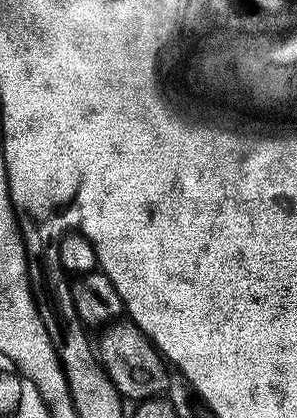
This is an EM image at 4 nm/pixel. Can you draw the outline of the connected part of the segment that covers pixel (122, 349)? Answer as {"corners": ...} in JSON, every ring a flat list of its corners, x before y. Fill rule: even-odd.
{"corners":[[115,320,107,322,96,334,96,353,98,361,108,372,112,384,122,393,123,399,141,400,143,398,157,398,169,384,170,378,166,375,167,363,158,352,157,346,146,337,140,327,129,320]]}

